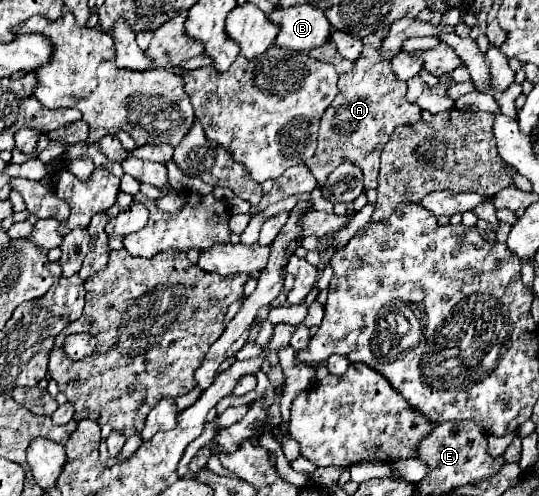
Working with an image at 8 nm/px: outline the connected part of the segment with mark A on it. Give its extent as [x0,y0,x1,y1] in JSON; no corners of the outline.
[306,29,420,189]

